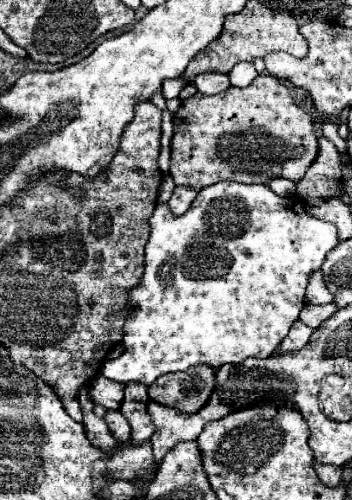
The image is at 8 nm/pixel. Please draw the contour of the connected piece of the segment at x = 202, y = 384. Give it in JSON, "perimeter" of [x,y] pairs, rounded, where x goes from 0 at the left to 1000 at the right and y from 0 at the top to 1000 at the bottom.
{"perimeter":[[[574,728],[528,744],[455,752],[455,760],[420,772],[420,792],[426,800],[489,812],[511,824],[563,824],[597,796],[602,780],[608,740]]]}

